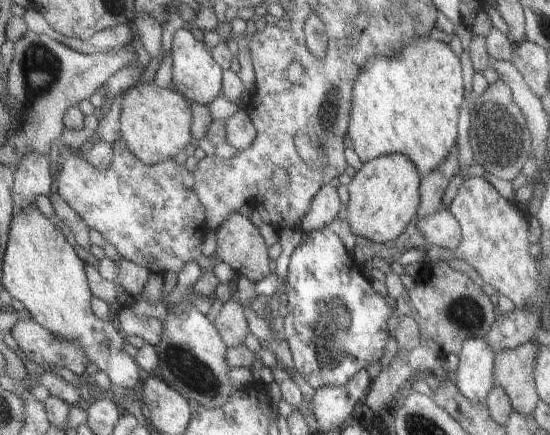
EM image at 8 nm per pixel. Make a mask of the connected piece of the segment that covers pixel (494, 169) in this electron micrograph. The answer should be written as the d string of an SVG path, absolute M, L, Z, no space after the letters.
M504 82L488 84L482 94L475 97L468 124L468 143L475 164L484 168L486 175L512 181L528 160L531 146L530 132L518 106L512 102L510 90Z

